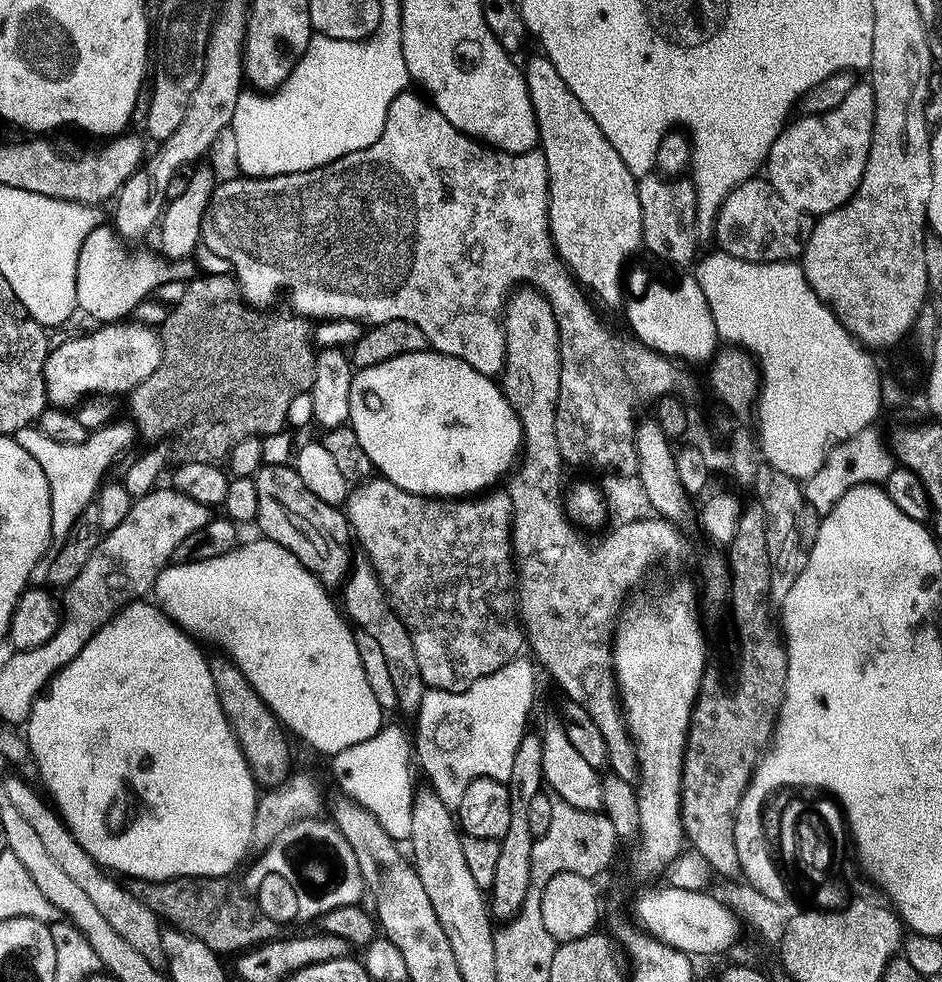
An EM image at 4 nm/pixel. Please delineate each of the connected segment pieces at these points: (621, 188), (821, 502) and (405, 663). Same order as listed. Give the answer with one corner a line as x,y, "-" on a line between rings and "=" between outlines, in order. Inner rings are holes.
537,54
532,61
529,62
528,68
524,72
524,80
528,83
528,93
532,99
534,106
534,114
538,122
538,130
540,131
539,147
542,149
546,162
548,163
548,227
552,237
553,245
556,249
557,257
566,265
575,281
580,288
587,290
593,297
597,296
602,303
608,308
616,308
625,303
626,288
622,281
625,279
624,267
632,260
632,255
636,251
644,248
644,227
642,226
642,202
640,201
640,185
638,177
630,174
630,170
626,166
626,162
622,162
622,158
618,158
618,150
614,150
614,146
610,146
610,142
602,134
602,130
594,122
594,118
590,118
590,114
586,114
586,110
582,106
582,102
578,102
578,98
574,98
574,94
570,90
570,86
566,86
566,82
562,82
562,74
558,74
558,70
554,66
554,62
550,62
548,57
543,54
=
869,430
858,434
852,440
847,440
844,444
837,444
833,448
828,461
803,485
804,498
809,509
820,512
821,517
826,517
850,494
850,490
861,488
864,484
873,486
883,485
890,478
894,471
894,456
890,451
889,445
876,430
=
361,562
353,567
342,595
344,595
345,604
343,607
351,623
356,628
366,630
366,634
371,634
377,640
378,646
382,646
382,655
390,666
391,676
394,677
394,690
398,690
399,711
419,713
422,709
426,685
418,670
418,654
414,654
414,642
410,642
410,634
398,618
396,609
392,607
392,601
384,593
382,582
371,564

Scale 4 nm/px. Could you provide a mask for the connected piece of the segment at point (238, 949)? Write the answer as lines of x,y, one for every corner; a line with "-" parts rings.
180,876
176,880
132,880
134,898
149,908
165,925
198,938
217,954
244,954
281,939
281,925
260,909
259,903
239,883
222,876

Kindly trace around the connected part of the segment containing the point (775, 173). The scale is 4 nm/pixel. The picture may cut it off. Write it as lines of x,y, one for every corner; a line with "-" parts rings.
868,82
857,83
838,110
825,116
804,116
797,124
789,123
766,161
766,176
773,190
790,206
816,218
843,208
860,188
875,125
876,90

